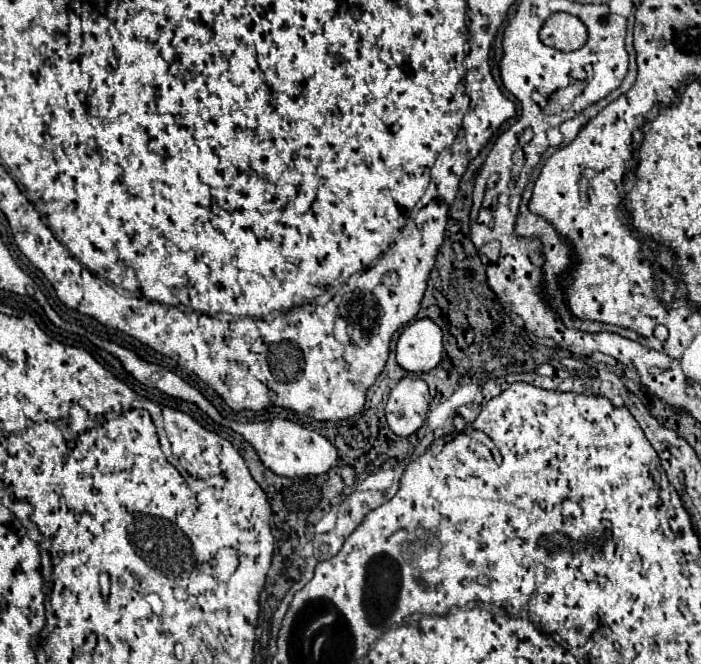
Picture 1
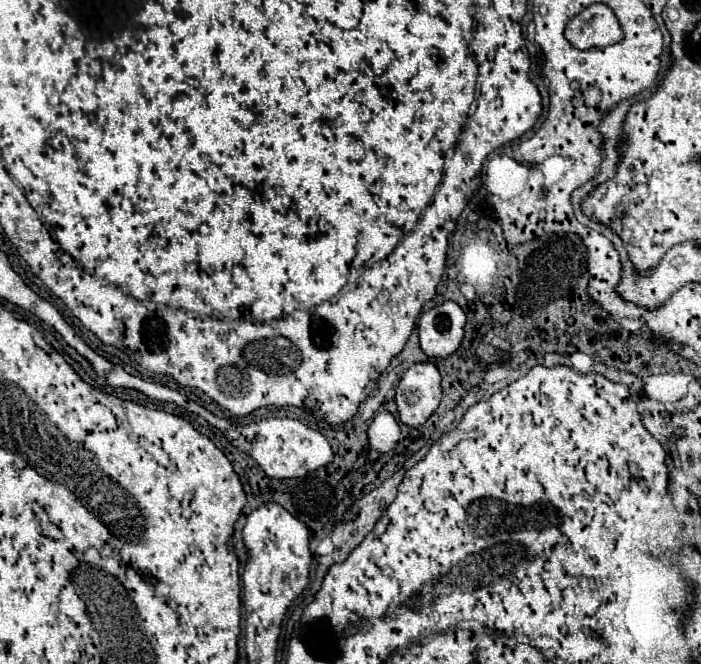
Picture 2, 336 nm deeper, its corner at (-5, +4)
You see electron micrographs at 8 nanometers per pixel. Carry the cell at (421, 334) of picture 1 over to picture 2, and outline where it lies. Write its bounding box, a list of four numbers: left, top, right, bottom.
[417,301,465,357]

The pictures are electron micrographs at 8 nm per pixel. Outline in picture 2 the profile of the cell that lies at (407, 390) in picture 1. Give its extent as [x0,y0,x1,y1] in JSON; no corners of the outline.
[395,363,441,427]

